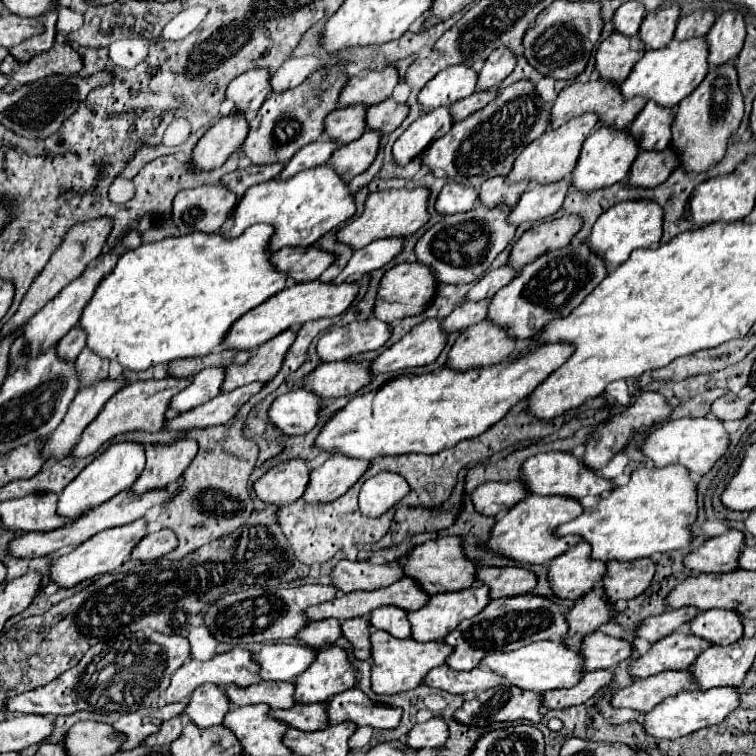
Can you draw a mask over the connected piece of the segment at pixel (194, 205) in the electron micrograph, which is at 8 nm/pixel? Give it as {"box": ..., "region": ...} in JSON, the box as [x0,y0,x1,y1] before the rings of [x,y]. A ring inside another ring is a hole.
{"box":[173,182,237,234],"region":[[[219,182],[215,186],[199,186],[183,190],[173,200],[173,224],[181,234],[217,232],[235,208],[237,198]]]}

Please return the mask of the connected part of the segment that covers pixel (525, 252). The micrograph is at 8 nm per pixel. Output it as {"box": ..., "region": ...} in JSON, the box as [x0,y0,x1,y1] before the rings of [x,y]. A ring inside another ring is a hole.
{"box":[507,216,581,272],"region":[[[563,216],[553,222],[535,224],[513,244],[507,266],[515,268],[515,272],[521,272],[527,264],[535,262],[541,254],[567,246],[573,234],[579,232],[579,228],[581,228],[579,216]]]}

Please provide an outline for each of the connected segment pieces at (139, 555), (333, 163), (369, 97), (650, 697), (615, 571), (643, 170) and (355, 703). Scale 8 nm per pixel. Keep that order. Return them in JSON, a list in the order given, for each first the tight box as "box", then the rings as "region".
[{"box":[131,530,177,560],"region":[[[159,530],[147,534],[131,552],[133,560],[155,560],[165,556],[177,546],[177,538],[171,530]]]},{"box":[327,130,381,182],"region":[[[365,130],[365,134],[359,140],[339,146],[327,164],[337,172],[337,176],[343,176],[345,182],[351,182],[357,174],[367,170],[369,164],[375,160],[379,140],[381,140],[379,132]]]},{"box":[339,66,399,108],"region":[[[393,66],[383,68],[381,72],[375,70],[361,70],[355,78],[351,78],[339,96],[339,108],[347,108],[353,104],[373,106],[387,100],[399,82],[399,76]]]},{"box":[611,670,695,712],"region":[[[689,670],[679,672],[663,672],[649,678],[633,680],[631,686],[621,688],[617,694],[613,694],[611,704],[615,708],[633,708],[641,712],[651,712],[655,704],[661,704],[665,698],[677,696],[679,692],[691,688],[695,680],[691,680]]]},{"box":[603,558,657,602],"region":[[[639,558],[639,560],[611,560],[607,564],[607,574],[603,578],[603,588],[609,600],[617,602],[621,598],[631,600],[647,590],[657,570],[657,562],[651,558]]]},{"box":[627,150,677,188],"region":[[[641,150],[631,166],[627,184],[631,188],[655,188],[667,180],[667,176],[675,166],[677,166],[677,158],[671,150],[663,150],[663,152]]]},{"box":[329,688,403,728],"region":[[[351,688],[347,692],[341,692],[339,696],[333,696],[329,706],[329,722],[355,722],[357,726],[373,726],[373,728],[397,728],[403,716],[401,708],[381,706],[375,704],[365,692],[359,688]]]}]

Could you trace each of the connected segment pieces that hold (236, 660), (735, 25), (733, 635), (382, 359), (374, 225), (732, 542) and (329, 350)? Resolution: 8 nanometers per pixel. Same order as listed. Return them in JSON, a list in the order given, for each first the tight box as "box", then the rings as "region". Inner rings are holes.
[{"box":[159,646,259,706],"region":[[[235,646],[229,652],[217,654],[213,660],[201,662],[201,660],[191,660],[187,664],[183,664],[173,676],[171,676],[171,684],[169,688],[159,696],[159,706],[171,704],[171,702],[183,702],[183,698],[193,692],[193,688],[197,688],[199,684],[217,684],[221,688],[225,688],[227,684],[237,684],[237,686],[251,686],[259,682],[259,672],[255,672],[255,654],[247,648]]]},{"box":[705,10,745,66],"region":[[[739,10],[723,12],[709,34],[705,36],[709,44],[709,66],[721,66],[725,62],[731,62],[743,48],[745,40],[745,22]]]},{"box":[689,610,743,646],"region":[[[707,610],[707,612],[701,612],[695,620],[691,620],[689,632],[701,638],[707,638],[713,644],[729,646],[735,640],[743,638],[743,624],[741,624],[741,618],[735,616],[735,612]]]},{"box":[371,320,447,374],"region":[[[425,320],[415,326],[409,334],[405,334],[391,348],[381,352],[371,364],[371,374],[381,372],[397,372],[415,366],[427,366],[437,360],[441,350],[445,348],[447,334],[441,330],[441,320]]]},{"box":[337,188,427,250],"region":[[[413,188],[413,190],[385,190],[375,192],[367,198],[363,214],[353,220],[351,224],[337,230],[337,242],[351,246],[353,250],[365,248],[367,244],[381,240],[381,238],[405,238],[415,234],[427,220],[427,188]]]},{"box":[685,530,745,572],"region":[[[739,530],[711,538],[705,546],[685,556],[685,566],[697,572],[733,572],[739,566],[739,552],[745,546],[745,536]]]},{"box":[317,318,391,362],"region":[[[377,318],[363,322],[351,322],[347,326],[333,326],[317,344],[317,356],[325,362],[349,360],[355,354],[379,350],[391,336],[389,324],[383,324]]]}]

